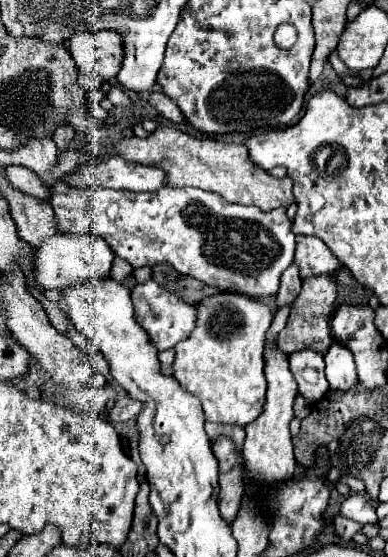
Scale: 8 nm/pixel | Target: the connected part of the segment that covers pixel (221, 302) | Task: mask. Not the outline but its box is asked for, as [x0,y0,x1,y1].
[173,293,273,427]

